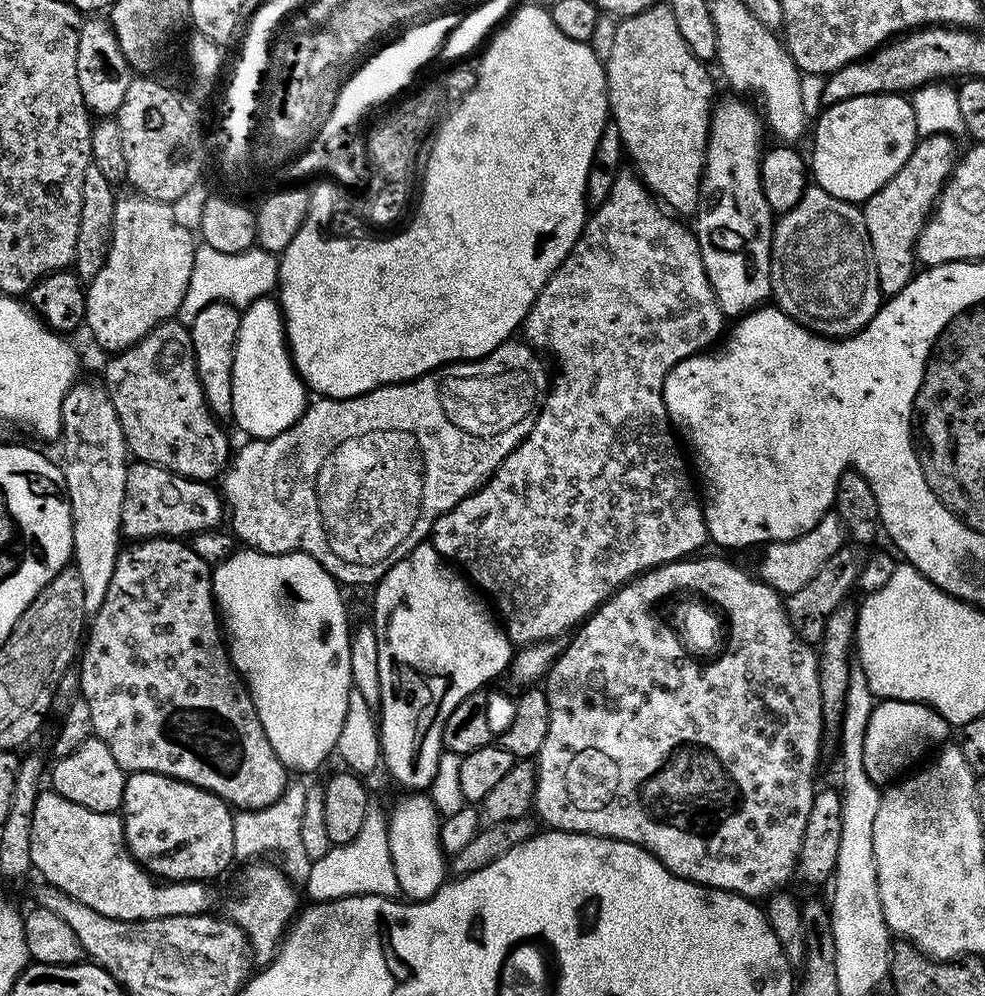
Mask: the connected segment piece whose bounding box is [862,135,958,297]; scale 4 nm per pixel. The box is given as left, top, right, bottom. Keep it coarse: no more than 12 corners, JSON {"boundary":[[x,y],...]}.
{"boundary":[[951,135],[917,139],[862,205],[885,297],[918,268],[916,239],[958,163]]}

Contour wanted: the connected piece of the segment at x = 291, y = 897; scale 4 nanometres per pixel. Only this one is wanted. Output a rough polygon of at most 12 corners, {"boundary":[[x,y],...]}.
{"boundary":[[252,862],[227,919],[248,936],[253,961],[276,957],[297,915],[297,885]]}

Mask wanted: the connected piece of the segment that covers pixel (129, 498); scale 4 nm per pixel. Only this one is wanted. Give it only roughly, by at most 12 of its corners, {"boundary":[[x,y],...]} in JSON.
{"boundary":[[129,463],[125,541],[189,538],[225,523],[211,483]]}

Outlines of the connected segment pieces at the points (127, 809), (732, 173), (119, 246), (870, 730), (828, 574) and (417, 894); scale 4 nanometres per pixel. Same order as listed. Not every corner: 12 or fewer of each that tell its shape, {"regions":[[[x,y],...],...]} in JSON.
{"regions":[[[134,772],[127,851],[164,882],[212,882],[234,860],[233,809]],[[724,100],[708,123],[694,231],[720,308],[771,297],[774,213],[762,116]],[[115,201],[84,324],[105,353],[173,319],[197,237],[175,207]],[[881,699],[866,726],[877,786],[907,773],[950,731],[927,703]],[[840,548],[802,590],[787,593],[790,626],[819,645],[826,618],[851,597],[869,549]],[[404,794],[386,839],[399,893],[428,900],[448,878],[440,815]]]}

